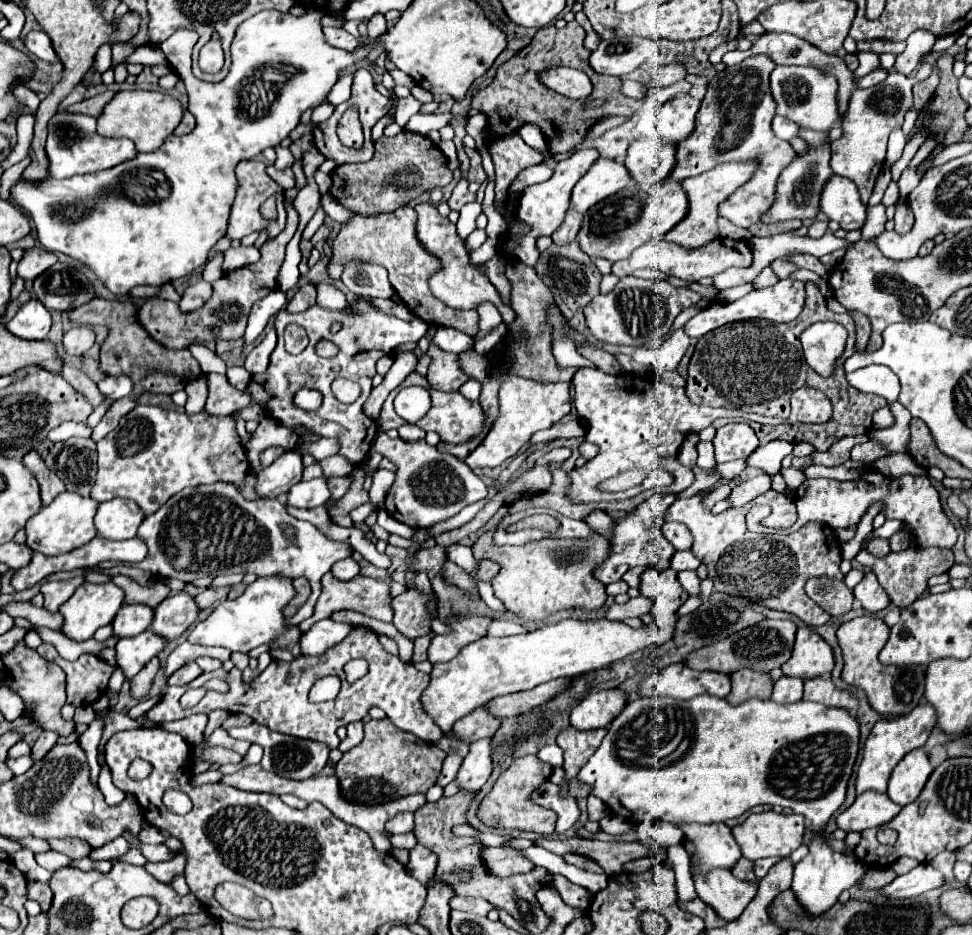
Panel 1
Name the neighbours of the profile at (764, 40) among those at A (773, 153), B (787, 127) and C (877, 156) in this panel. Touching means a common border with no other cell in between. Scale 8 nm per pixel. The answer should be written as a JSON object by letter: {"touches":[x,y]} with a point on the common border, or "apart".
{"A":{"touches":[754,55]},"B":"apart","C":{"touches":[848,102]}}

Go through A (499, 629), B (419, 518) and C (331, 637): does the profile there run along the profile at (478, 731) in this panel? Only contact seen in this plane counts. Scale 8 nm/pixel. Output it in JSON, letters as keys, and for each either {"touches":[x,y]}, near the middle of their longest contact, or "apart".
{"A":"apart","B":"apart","C":"apart"}

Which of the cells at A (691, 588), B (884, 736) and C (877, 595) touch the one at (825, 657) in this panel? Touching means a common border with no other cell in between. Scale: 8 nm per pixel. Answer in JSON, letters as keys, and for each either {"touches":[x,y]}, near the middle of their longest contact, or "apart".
{"A":"apart","B":"apart","C":"apart"}

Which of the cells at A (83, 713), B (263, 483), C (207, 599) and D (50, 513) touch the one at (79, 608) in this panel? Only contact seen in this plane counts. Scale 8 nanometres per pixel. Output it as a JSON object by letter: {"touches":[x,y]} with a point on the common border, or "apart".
{"A":"apart","B":"apart","C":"apart","D":"apart"}

